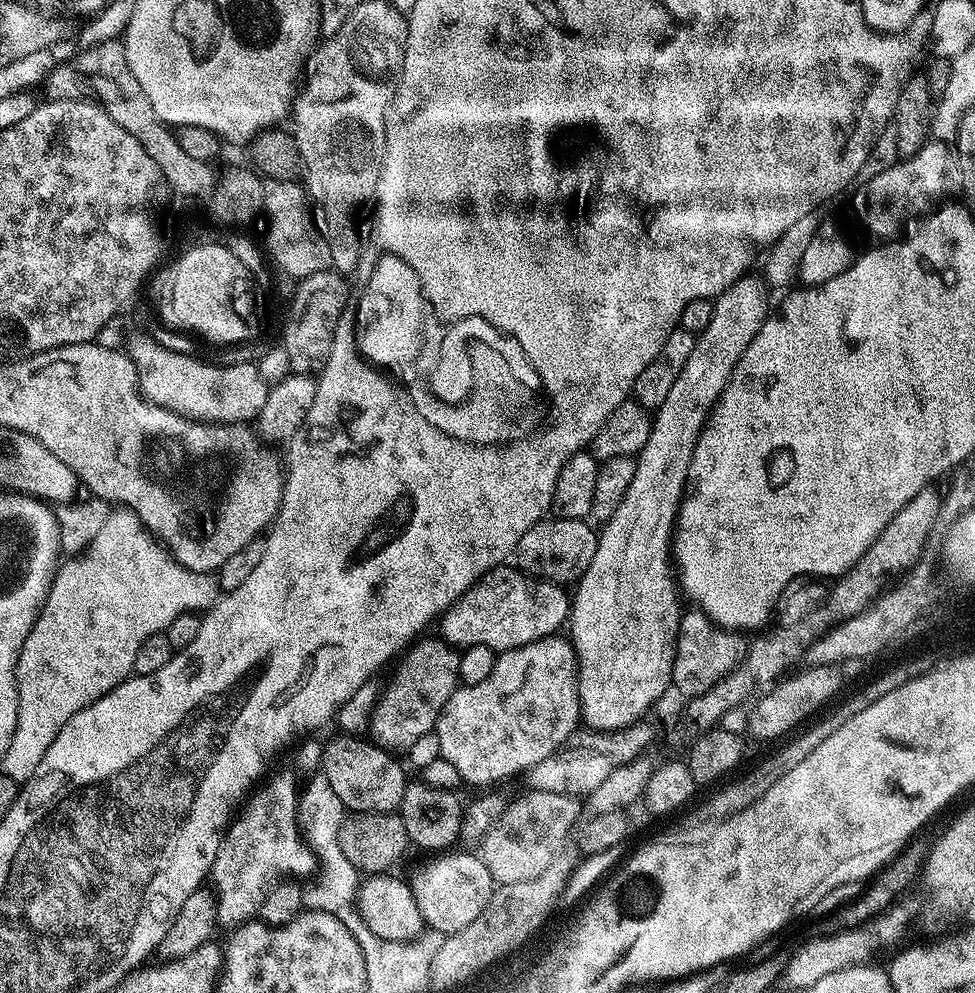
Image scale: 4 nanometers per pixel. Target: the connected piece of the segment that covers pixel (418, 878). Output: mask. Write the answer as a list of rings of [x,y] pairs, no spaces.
[[[444,850],[433,855],[413,876],[410,876],[412,893],[425,925],[431,931],[443,934],[460,931],[478,918],[494,889],[490,870],[486,870],[475,851],[454,851],[456,850]]]

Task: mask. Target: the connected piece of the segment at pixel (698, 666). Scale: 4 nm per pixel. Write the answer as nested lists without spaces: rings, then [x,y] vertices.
[[[685,611],[681,615],[672,645],[671,687],[677,688],[684,698],[702,695],[703,692],[710,690],[740,663],[746,649],[746,640],[741,633],[718,627],[704,612],[691,611]]]

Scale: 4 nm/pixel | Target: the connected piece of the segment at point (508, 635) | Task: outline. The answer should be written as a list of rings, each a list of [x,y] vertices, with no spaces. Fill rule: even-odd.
[[[501,566],[490,569],[480,580],[453,600],[452,605],[439,617],[439,635],[457,649],[493,648],[493,653],[509,652],[518,646],[538,642],[547,636],[557,635],[565,627],[570,611],[569,593],[551,580],[537,580],[515,566]]]

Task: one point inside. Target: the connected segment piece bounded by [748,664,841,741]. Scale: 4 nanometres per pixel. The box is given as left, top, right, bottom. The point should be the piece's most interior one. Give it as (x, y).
(789, 703)

